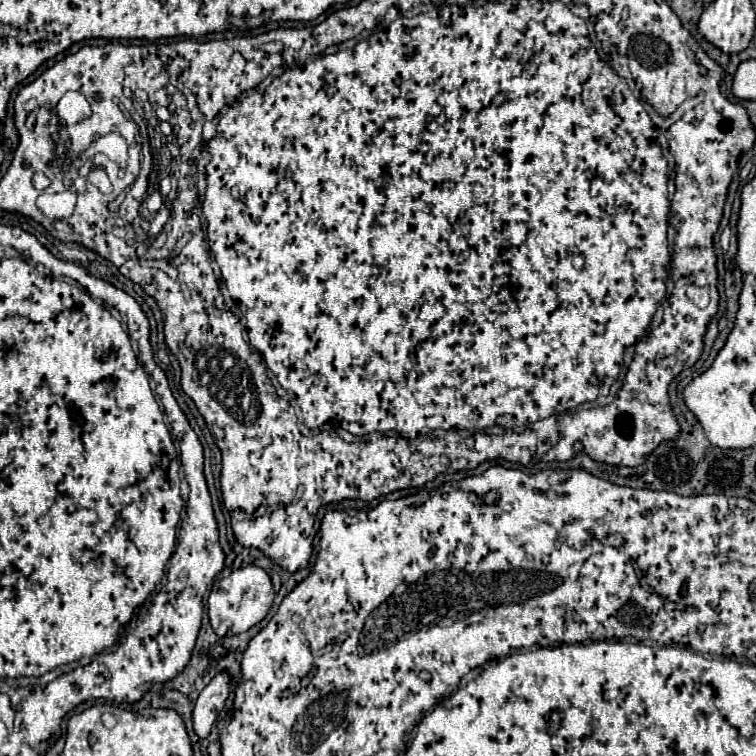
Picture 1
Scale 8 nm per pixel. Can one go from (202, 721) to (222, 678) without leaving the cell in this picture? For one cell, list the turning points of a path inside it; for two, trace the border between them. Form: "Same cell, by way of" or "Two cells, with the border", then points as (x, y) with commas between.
Same cell, by way of (206, 696)

